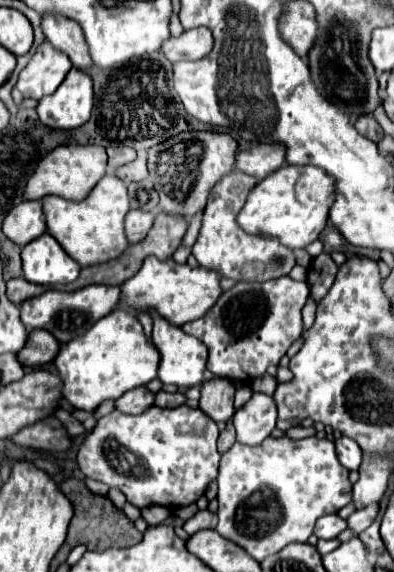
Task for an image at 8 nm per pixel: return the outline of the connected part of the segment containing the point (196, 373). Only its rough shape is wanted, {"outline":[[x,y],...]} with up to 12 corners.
{"outline":[[153,312],[157,378],[177,388],[205,382],[207,348]]}

